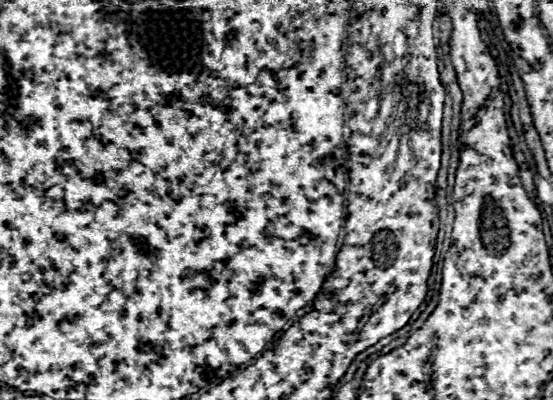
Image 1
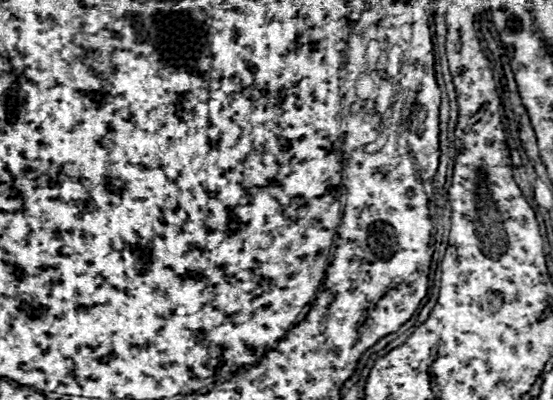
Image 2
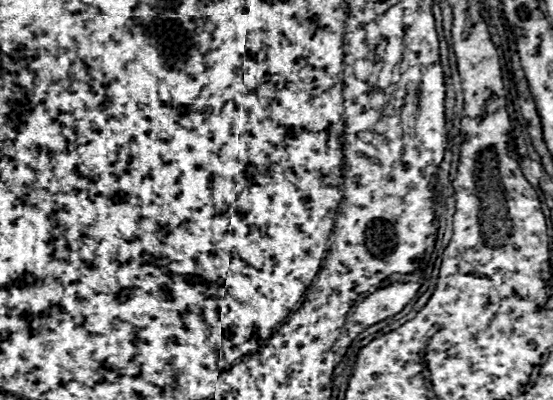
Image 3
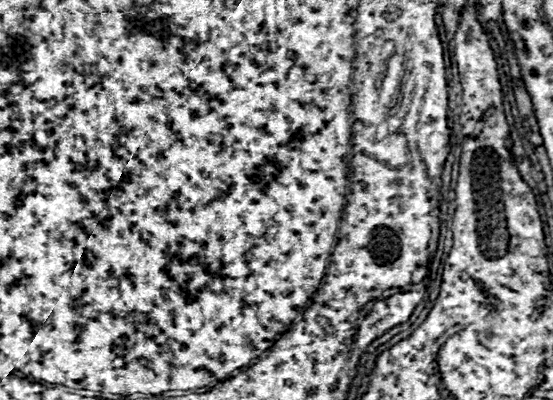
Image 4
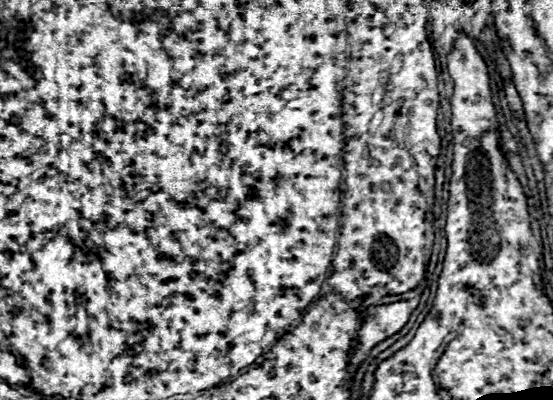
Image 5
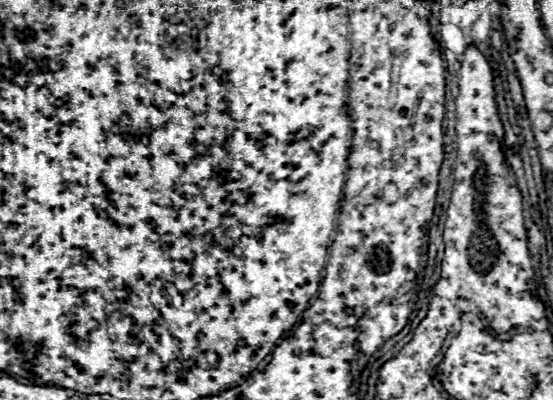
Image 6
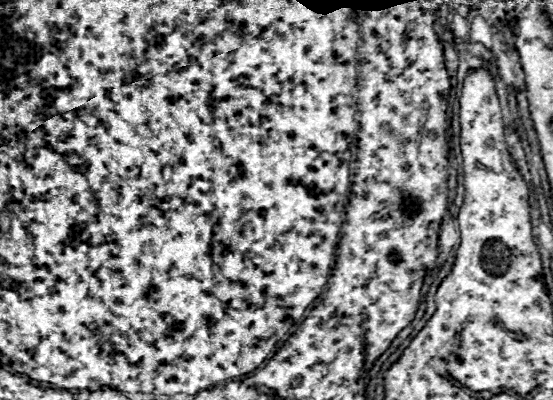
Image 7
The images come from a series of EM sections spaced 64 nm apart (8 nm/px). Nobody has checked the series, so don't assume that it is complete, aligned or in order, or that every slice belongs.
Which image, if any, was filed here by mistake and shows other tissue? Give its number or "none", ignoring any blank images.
none

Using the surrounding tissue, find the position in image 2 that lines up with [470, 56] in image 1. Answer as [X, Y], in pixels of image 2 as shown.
[467, 57]

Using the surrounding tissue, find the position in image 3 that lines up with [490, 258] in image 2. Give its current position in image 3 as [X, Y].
[494, 246]

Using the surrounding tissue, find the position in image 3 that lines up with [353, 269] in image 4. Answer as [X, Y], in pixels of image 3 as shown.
[347, 265]

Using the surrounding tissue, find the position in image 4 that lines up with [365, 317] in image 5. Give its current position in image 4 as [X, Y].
[367, 309]

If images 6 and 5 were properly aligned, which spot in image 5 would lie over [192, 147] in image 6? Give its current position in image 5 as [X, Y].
[194, 143]

